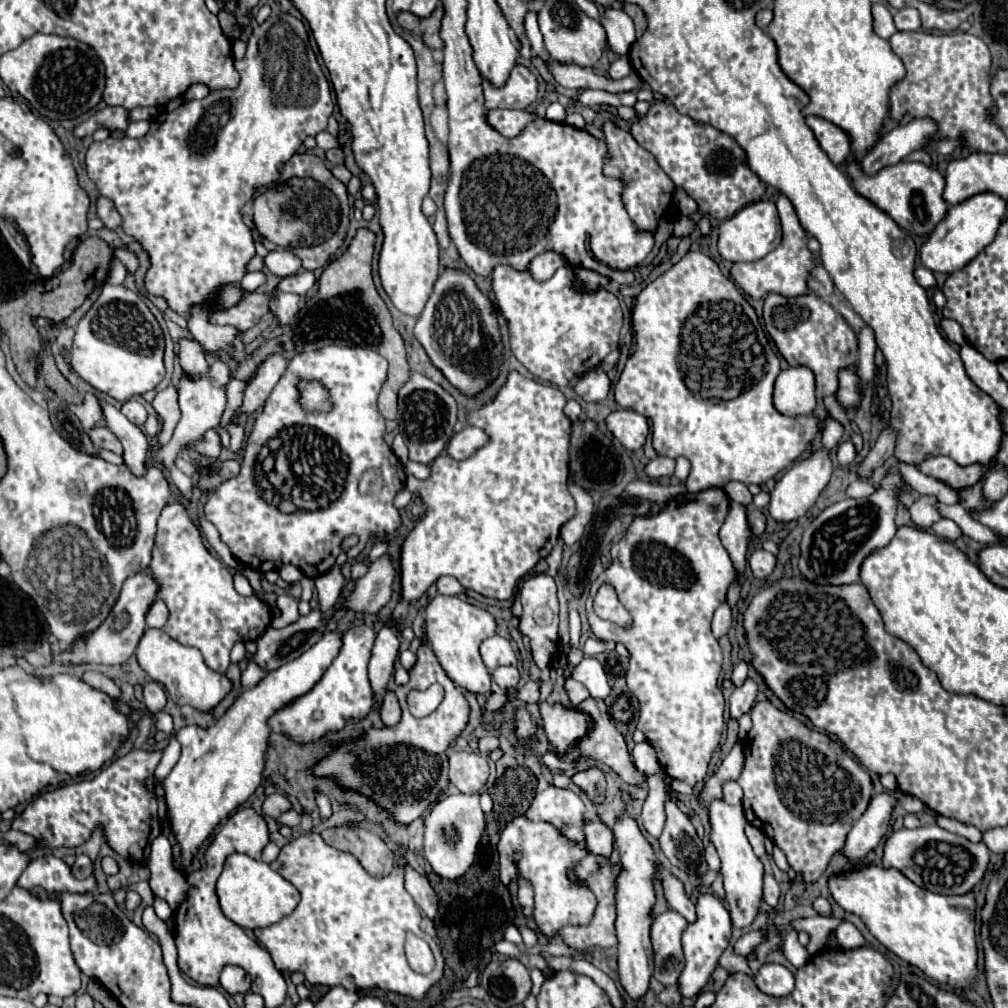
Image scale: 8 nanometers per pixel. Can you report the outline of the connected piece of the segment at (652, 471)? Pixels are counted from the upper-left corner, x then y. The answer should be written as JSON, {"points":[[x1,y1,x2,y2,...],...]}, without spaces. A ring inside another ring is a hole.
{"points":[[658,456,654,460,650,460,646,466,644,466,644,472,650,476,650,478,668,478,674,474,674,460,672,458,664,458,664,456]]}

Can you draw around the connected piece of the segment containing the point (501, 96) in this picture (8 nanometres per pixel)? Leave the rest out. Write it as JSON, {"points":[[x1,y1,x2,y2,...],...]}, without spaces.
{"points":[[516,64,504,86,492,86,492,82,482,78,482,90,484,90,486,110,492,108,526,110,530,104,536,102,538,80,526,66]]}

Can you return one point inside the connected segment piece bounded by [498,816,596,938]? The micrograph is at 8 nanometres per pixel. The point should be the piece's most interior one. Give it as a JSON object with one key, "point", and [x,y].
{"point":[547,856]}

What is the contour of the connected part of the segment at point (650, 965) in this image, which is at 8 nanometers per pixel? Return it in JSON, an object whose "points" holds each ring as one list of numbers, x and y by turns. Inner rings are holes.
{"points":[[622,816,612,828,616,836,616,846,620,854,620,864,624,872,618,878,616,892,616,932,618,932,618,968,620,968,620,984,632,1000,642,1000,650,988,650,978,654,970,654,952,650,944,650,910,654,906,654,872,656,872,656,852,642,836,636,820,632,816]]}

